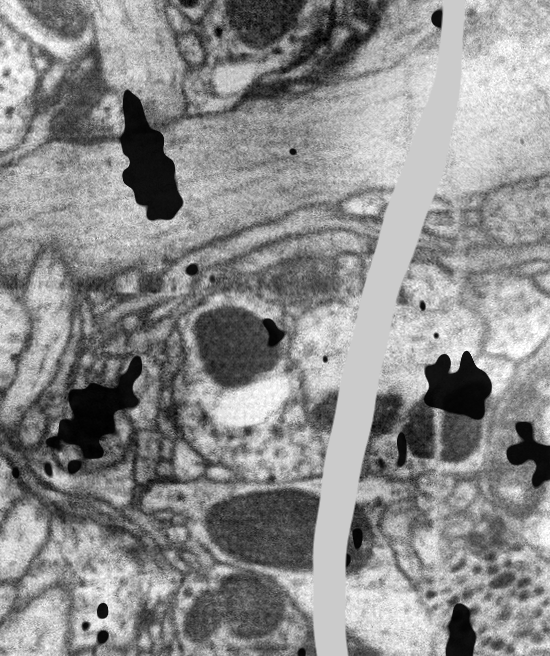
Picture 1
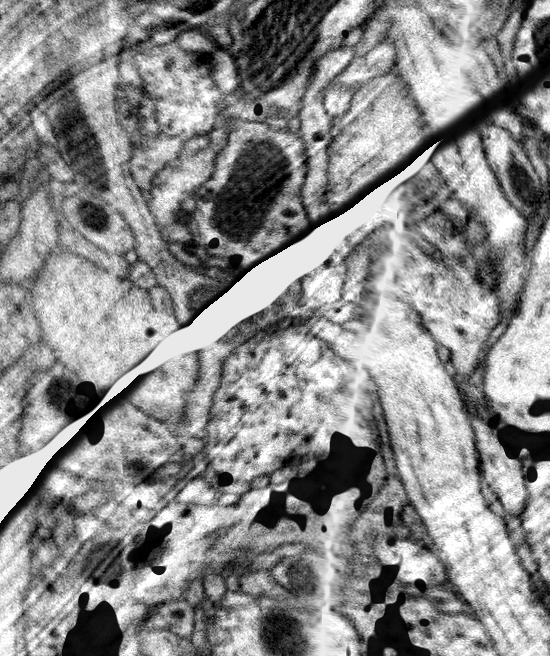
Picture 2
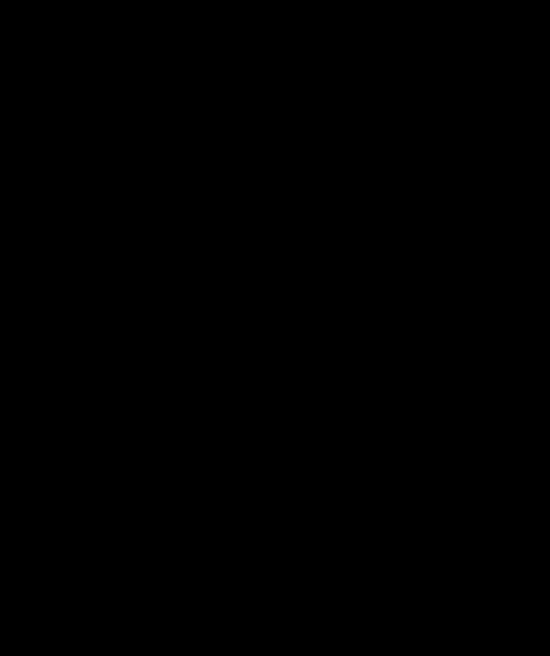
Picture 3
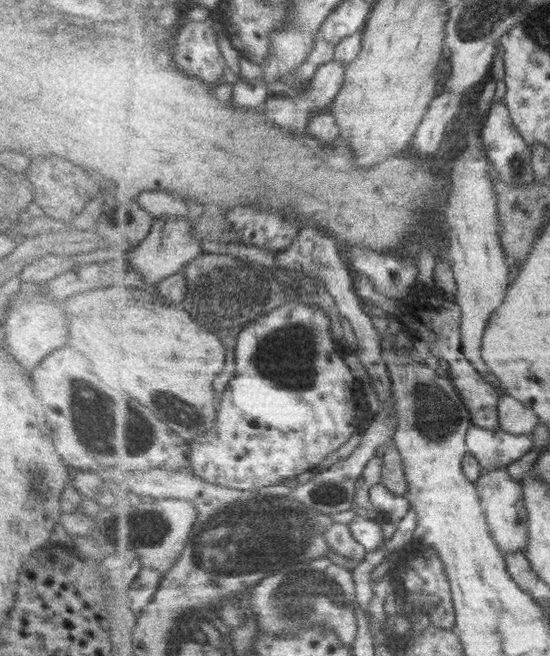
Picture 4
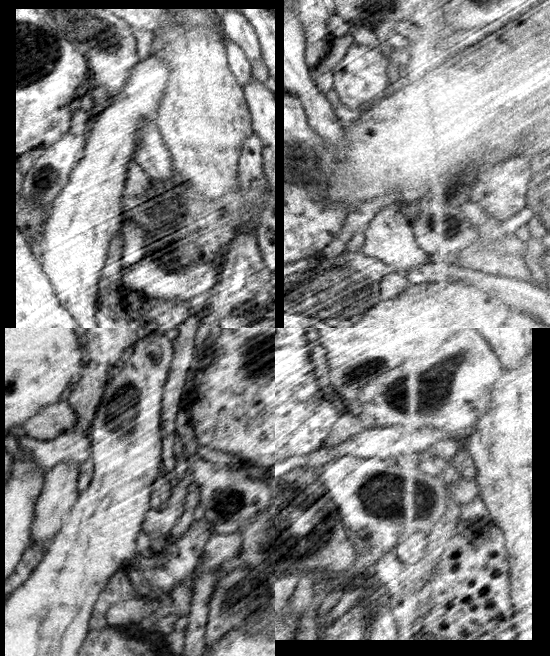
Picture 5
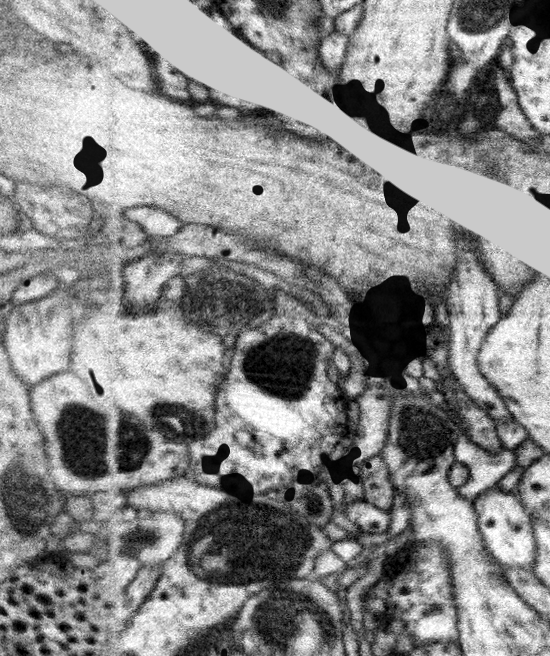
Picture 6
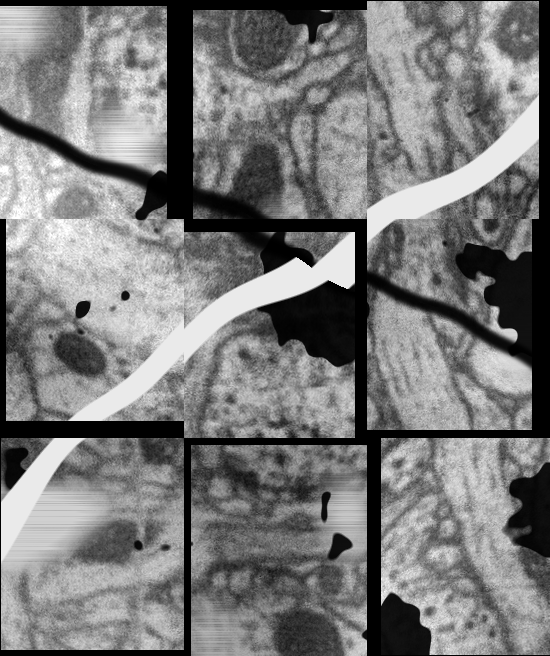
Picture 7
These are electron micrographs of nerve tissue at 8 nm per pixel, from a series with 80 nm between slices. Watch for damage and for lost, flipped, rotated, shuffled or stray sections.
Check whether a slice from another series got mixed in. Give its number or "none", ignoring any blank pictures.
none

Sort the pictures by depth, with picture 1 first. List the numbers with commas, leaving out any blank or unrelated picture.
1, 6, 4, 5, 2, 7

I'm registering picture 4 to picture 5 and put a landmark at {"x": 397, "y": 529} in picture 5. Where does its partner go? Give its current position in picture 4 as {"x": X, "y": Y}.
{"x": 135, "y": 560}

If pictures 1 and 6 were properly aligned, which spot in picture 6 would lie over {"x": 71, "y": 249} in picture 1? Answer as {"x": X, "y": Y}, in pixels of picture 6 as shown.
{"x": 452, "y": 278}

